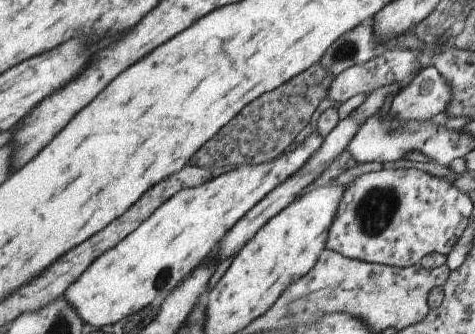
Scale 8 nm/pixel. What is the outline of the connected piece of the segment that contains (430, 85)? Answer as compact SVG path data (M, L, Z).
M429 65L413 78L413 82L400 90L391 104L391 116L397 120L428 121L447 110L453 90L449 82Z

